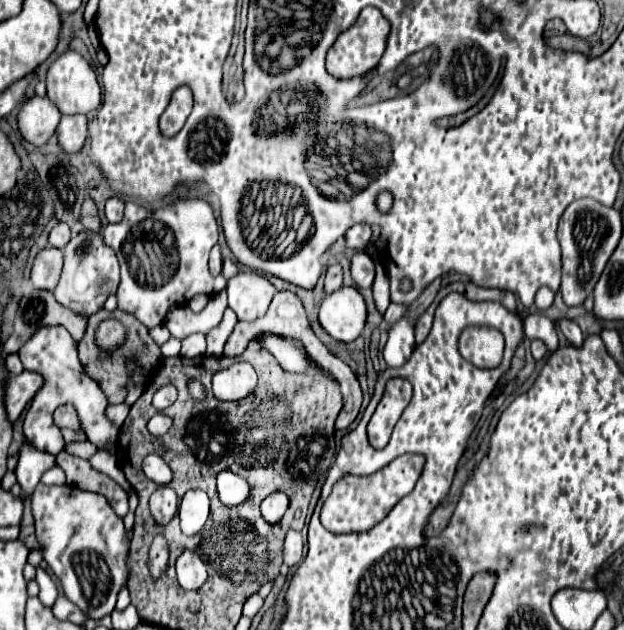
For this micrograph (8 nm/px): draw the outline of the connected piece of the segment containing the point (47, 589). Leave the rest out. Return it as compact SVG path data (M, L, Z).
M37 567L37 583L39 583L39 589L41 589L39 601L41 601L45 607L51 607L51 605L55 603L55 599L57 599L57 587L55 587L55 583L51 581L51 577L49 577L43 569L39 569L39 567Z

